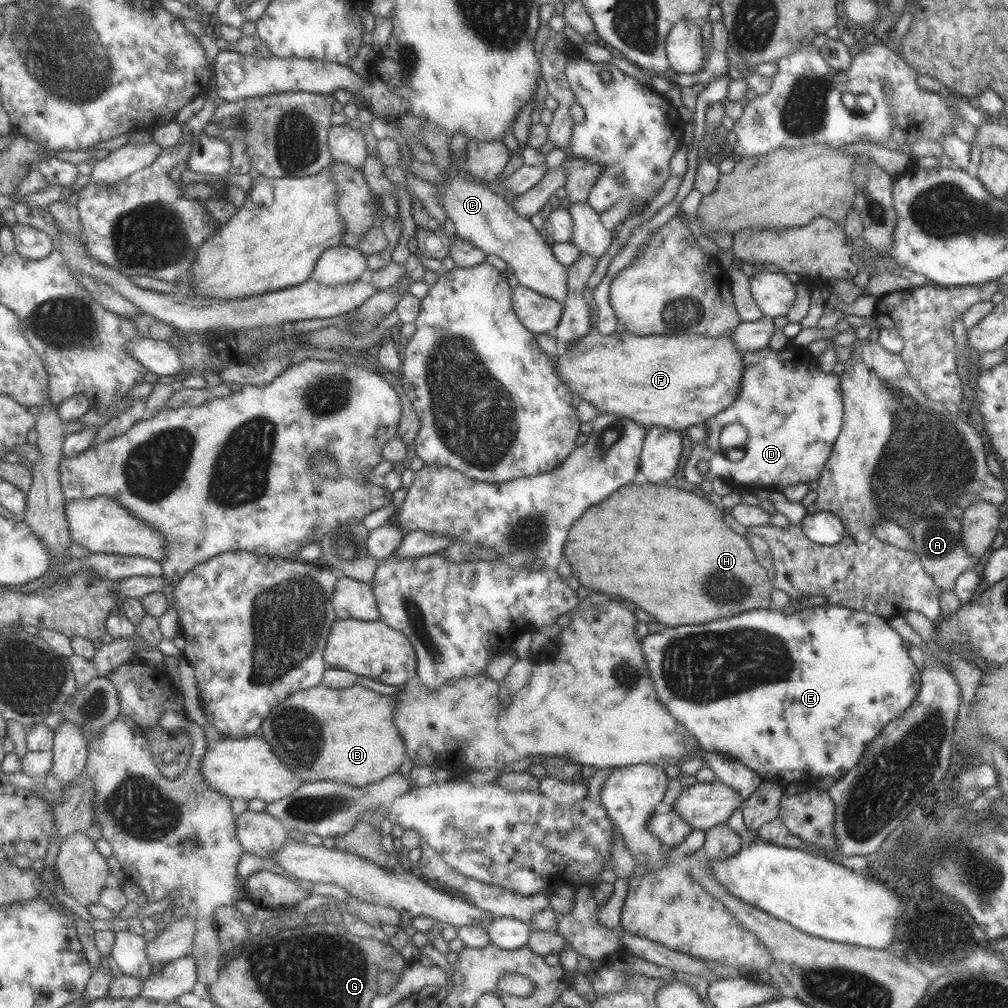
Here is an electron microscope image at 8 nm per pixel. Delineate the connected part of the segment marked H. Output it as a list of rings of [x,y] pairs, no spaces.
[[[664,483],[653,484],[627,484],[621,486],[621,489],[615,490],[609,497],[603,498],[594,506],[591,506],[575,521],[573,530],[571,530],[569,544],[566,544],[565,559],[572,562],[573,571],[579,579],[580,586],[587,586],[595,592],[603,592],[603,594],[613,594],[615,598],[625,598],[631,600],[635,606],[639,606],[641,610],[645,610],[647,614],[651,614],[653,618],[657,618],[661,624],[665,626],[681,626],[681,624],[699,624],[699,622],[711,622],[711,620],[719,620],[719,618],[727,618],[727,616],[735,616],[735,614],[747,612],[747,610],[768,609],[771,606],[769,594],[772,590],[772,582],[767,576],[767,571],[761,567],[746,539],[735,533],[727,527],[723,521],[723,511],[720,506],[714,505],[706,497],[699,497],[694,493],[689,493],[688,488],[679,489],[675,486],[668,486]]]

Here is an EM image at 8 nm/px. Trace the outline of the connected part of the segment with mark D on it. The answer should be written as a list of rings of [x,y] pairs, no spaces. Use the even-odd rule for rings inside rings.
[[[791,341],[779,351],[765,347],[744,352],[742,355],[743,366],[741,366],[741,380],[739,380],[739,394],[727,408],[701,423],[705,429],[705,442],[703,445],[695,444],[684,464],[681,476],[685,478],[686,486],[701,484],[702,480],[712,482],[713,478],[719,477],[732,489],[762,487],[781,490],[792,484],[817,480],[825,461],[831,455],[833,443],[842,425],[844,405],[838,375],[832,372],[829,374],[821,372],[816,362],[817,358],[811,355],[806,347],[795,345]],[[731,423],[741,424],[748,434],[747,442],[743,447],[744,455],[740,460],[735,461],[726,458],[725,452],[719,448],[719,441],[717,441],[721,428]],[[698,460],[707,461],[709,467],[705,473],[697,471]]]

